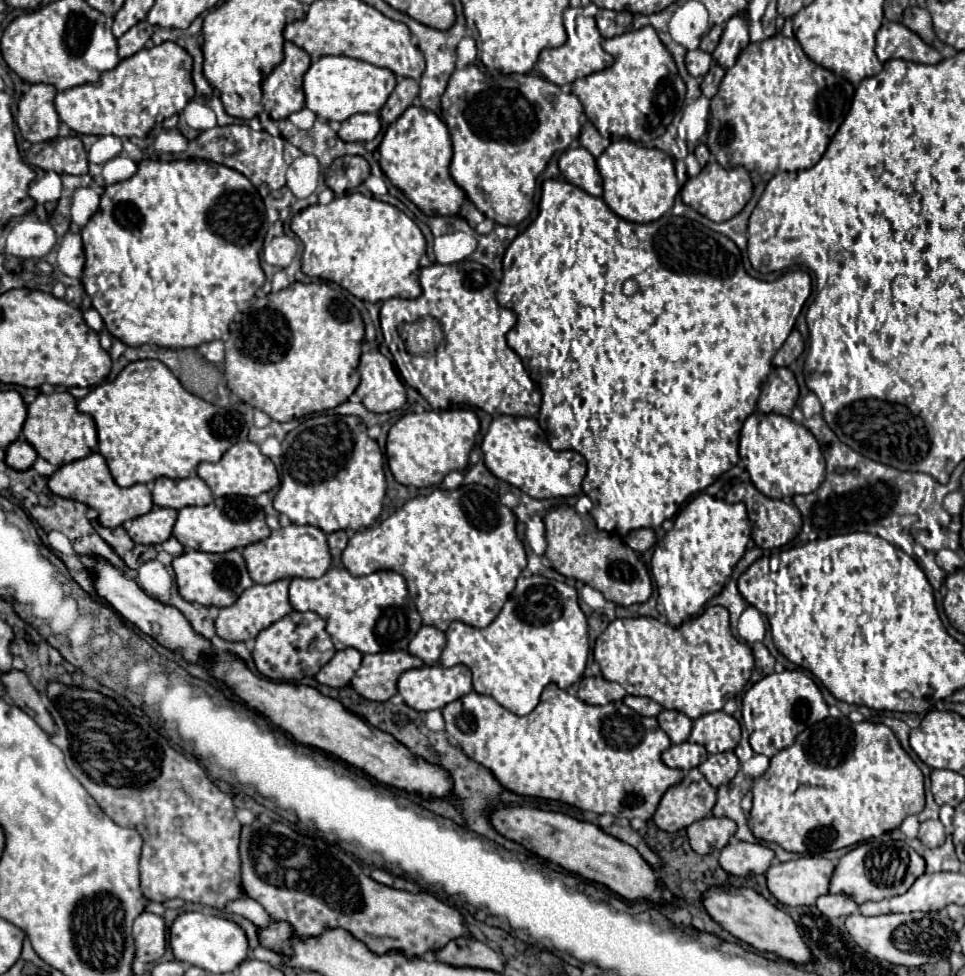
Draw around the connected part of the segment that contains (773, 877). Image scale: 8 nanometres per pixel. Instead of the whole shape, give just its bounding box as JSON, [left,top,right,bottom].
[767,857,833,905]

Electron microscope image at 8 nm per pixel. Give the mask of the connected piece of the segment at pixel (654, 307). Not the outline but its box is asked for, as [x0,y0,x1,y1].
[497,179,811,537]

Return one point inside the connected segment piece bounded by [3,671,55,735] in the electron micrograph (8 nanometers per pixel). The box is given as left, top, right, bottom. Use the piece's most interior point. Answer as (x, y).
(19, 689)

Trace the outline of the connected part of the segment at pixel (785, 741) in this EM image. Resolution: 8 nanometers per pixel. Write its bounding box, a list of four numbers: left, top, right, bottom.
[741,669,829,757]

